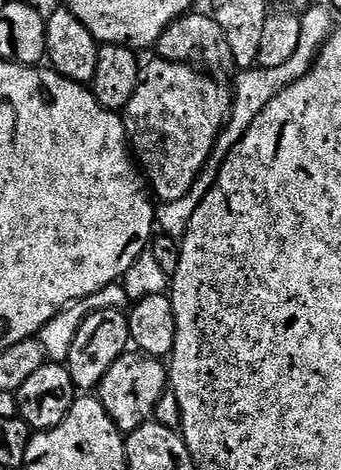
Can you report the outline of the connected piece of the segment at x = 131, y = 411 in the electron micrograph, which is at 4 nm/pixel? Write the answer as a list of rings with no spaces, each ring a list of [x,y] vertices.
[[[127,351],[120,359],[116,359],[116,363],[112,365],[112,371],[104,375],[104,379],[98,384],[96,396],[123,434],[129,435],[155,416],[154,408],[161,403],[162,392],[167,392],[167,389],[168,369],[159,358],[148,357],[141,351]]]

